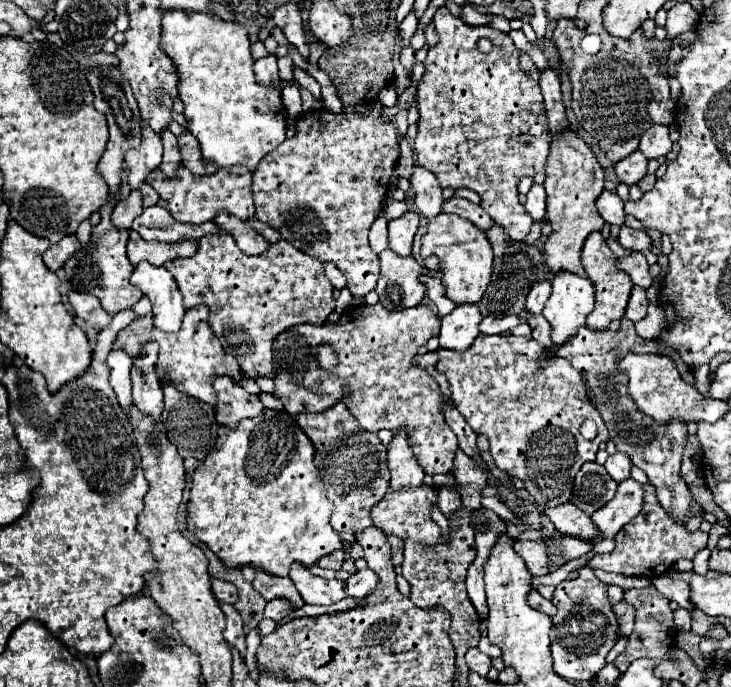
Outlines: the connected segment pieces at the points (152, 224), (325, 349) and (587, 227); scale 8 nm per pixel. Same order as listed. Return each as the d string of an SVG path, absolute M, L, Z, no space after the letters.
M147 207L131 225L143 239L151 241L183 241L183 239L201 239L203 235L221 233L221 229L209 221L203 225L189 225L175 221L167 209L163 207Z
M321 345L319 353L317 353L317 361L319 361L319 367L323 371L333 371L337 367L337 353L335 353L335 349L329 347L329 345Z
M567 129L553 139L545 173L547 179L543 185L547 191L547 219L553 227L553 233L543 245L545 263L553 275L561 271L585 275L585 271L581 269L581 247L591 231L599 231L605 225L603 217L595 207L595 199L601 195L605 183L603 169L597 157L591 153L589 145L579 139L577 133Z

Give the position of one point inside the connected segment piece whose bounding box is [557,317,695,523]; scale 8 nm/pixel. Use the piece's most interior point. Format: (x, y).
(657, 450)

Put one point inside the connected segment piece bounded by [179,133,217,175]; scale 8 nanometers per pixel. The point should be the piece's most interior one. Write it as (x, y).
(190, 151)

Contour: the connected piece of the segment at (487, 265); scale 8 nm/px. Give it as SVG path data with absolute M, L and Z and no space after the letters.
M439 213L427 225L427 235L423 235L421 257L439 257L439 271L443 273L441 283L445 285L445 297L449 297L455 305L463 303L479 303L487 285L491 283L491 265L493 265L493 249L487 241L487 235L477 229L471 221L461 219L459 215Z

